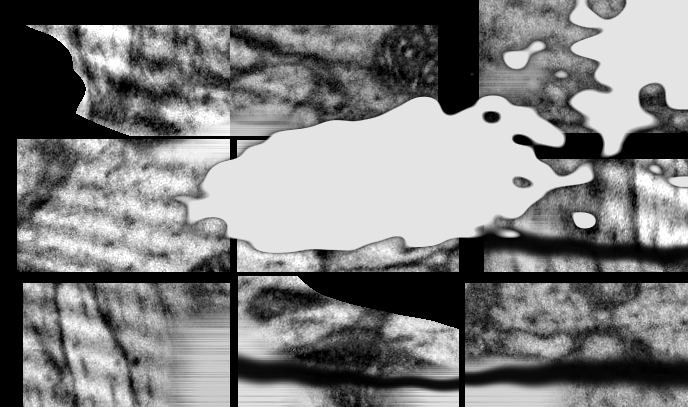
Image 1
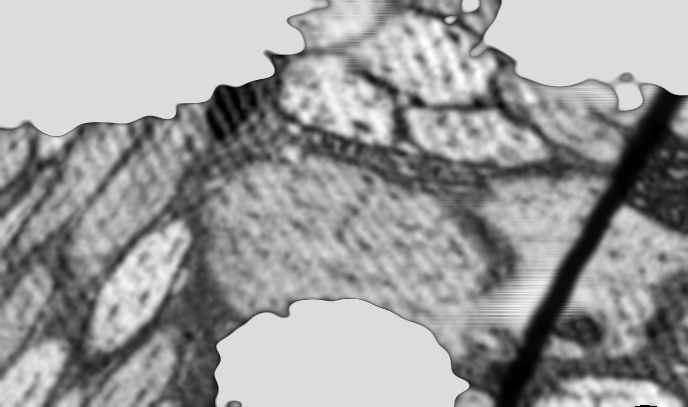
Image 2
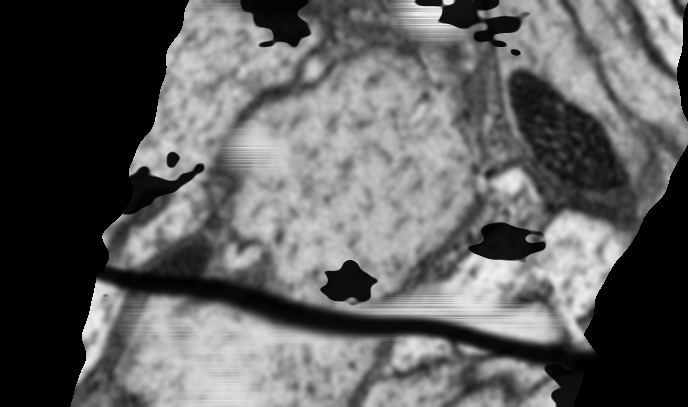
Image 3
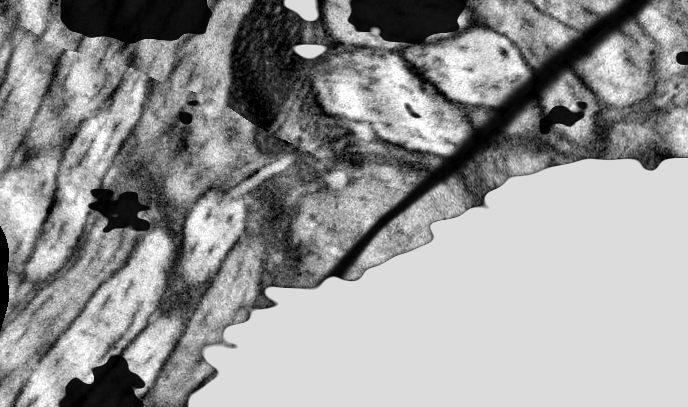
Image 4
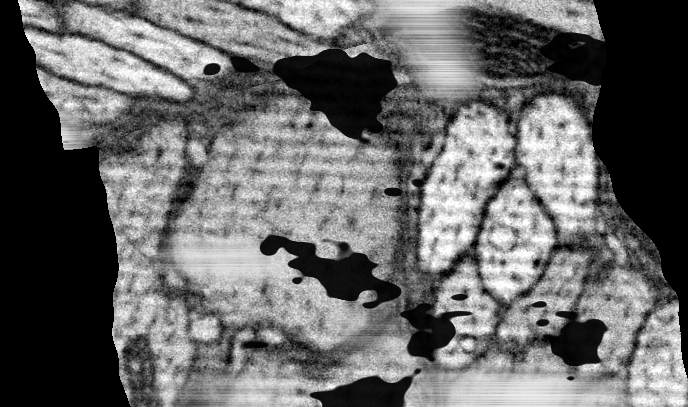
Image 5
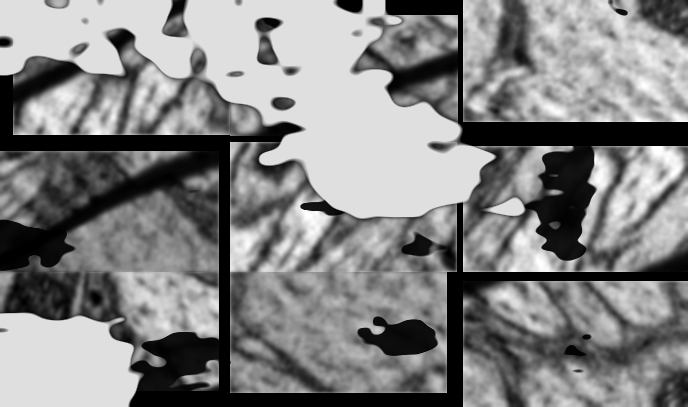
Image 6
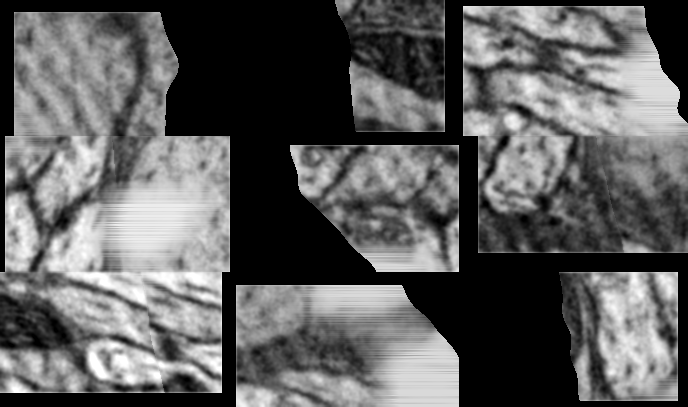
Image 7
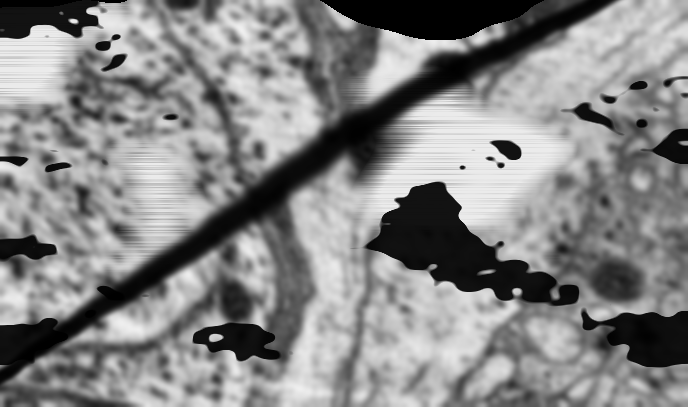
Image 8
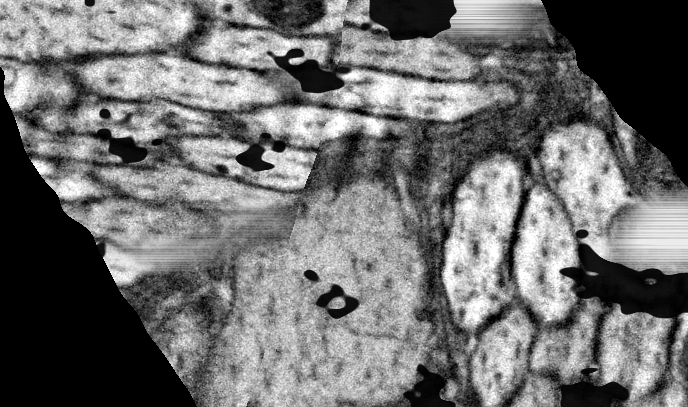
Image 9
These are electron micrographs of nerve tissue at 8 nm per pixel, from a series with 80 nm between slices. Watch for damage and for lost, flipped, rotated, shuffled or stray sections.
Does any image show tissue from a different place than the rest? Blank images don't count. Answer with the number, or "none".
8

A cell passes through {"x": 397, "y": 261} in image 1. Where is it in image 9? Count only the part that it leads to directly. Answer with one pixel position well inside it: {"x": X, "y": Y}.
{"x": 546, "y": 265}

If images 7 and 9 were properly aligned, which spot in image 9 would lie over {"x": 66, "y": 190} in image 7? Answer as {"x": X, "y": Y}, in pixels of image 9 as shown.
{"x": 506, "y": 317}

